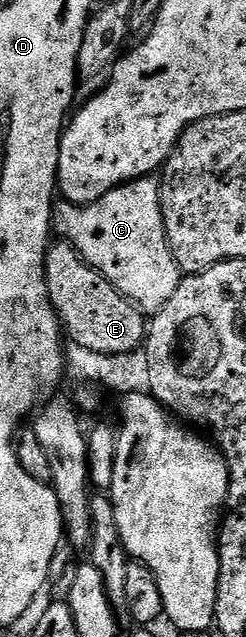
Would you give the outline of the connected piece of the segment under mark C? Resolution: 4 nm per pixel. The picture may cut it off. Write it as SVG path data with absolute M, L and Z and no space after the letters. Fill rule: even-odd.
M156 178L133 179L93 203L58 202L53 209L52 226L94 271L138 308L155 313L173 296L179 282L179 268L165 241L161 193Z

